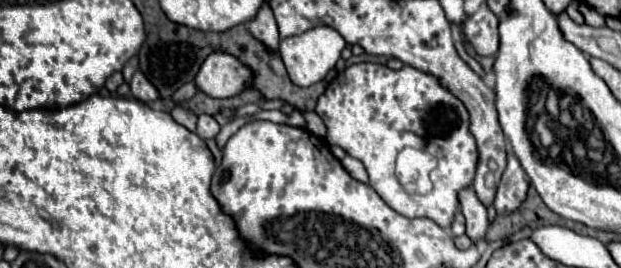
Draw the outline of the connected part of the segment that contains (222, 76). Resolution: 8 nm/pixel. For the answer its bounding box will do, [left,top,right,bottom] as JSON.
[195,52,251,98]

